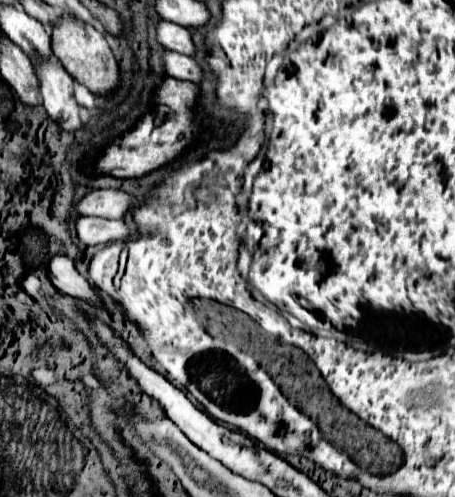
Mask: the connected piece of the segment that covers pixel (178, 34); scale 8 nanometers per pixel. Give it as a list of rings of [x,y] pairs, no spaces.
[[[161,21],[157,25],[157,39],[163,47],[183,53],[183,55],[195,55],[195,45],[193,45],[193,37],[189,33],[189,29],[169,23],[169,21]]]

